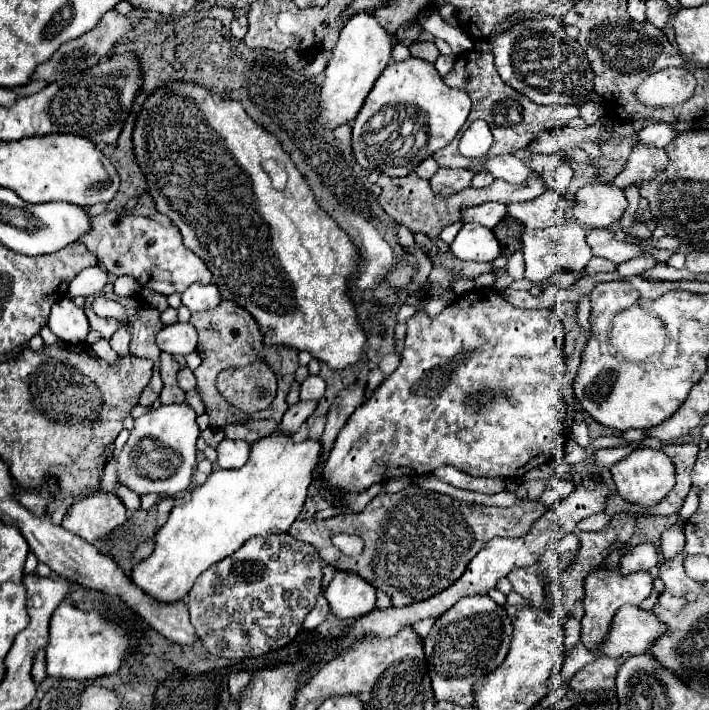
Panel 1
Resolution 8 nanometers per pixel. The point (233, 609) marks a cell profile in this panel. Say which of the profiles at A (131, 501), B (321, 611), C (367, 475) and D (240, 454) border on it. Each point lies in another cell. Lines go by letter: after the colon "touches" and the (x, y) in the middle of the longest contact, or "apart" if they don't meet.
A: apart
B: touches (310, 610)
C: apart
D: apart

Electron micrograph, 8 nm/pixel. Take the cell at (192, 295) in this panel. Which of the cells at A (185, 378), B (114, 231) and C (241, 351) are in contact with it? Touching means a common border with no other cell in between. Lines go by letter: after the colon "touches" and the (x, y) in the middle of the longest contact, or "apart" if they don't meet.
A: apart
B: touches (195, 283)
C: touches (206, 309)

